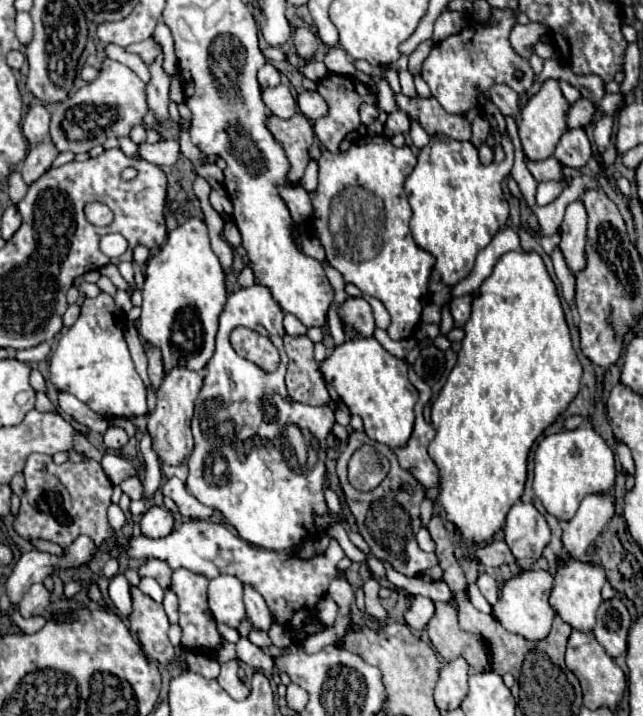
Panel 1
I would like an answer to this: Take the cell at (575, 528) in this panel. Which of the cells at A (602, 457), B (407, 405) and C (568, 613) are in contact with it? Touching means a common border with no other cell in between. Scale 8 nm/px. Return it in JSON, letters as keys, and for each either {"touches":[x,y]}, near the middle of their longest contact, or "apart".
{"A":{"touches":[582,500]},"B":"apart","C":{"touches":[576,559]}}

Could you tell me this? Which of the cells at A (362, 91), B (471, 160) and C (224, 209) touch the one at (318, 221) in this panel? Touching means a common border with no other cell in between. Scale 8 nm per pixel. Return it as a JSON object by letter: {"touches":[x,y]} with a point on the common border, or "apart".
{"A":{"touches":[331,151]},"B":{"touches":[411,217]},"C":"apart"}

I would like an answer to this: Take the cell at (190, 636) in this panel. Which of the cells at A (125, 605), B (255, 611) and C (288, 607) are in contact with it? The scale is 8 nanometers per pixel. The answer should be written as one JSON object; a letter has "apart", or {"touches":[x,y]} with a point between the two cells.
{"A":"apart","B":"apart","C":{"touches":[192,571]}}

